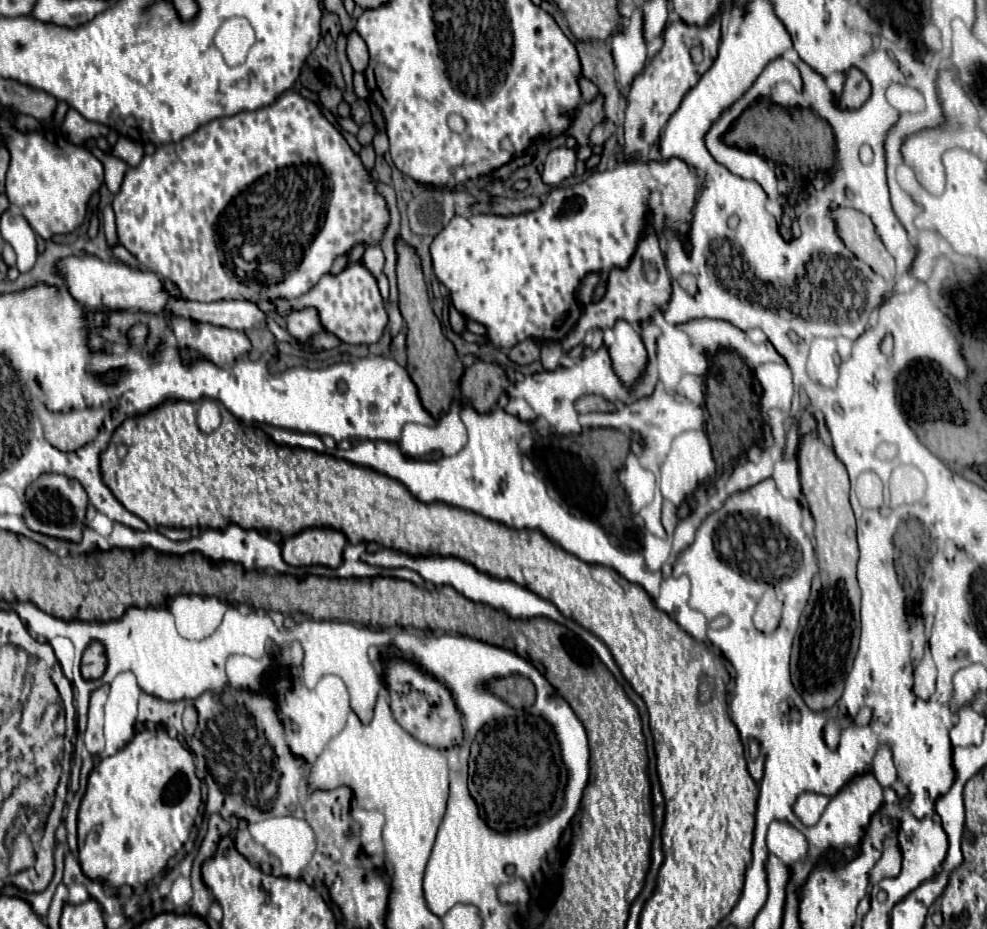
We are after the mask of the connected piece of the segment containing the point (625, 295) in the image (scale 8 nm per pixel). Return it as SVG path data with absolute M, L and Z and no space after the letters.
M647 228L629 268L625 268L625 270L613 268L611 270L609 282L607 282L607 292L605 292L603 300L597 304L587 304L583 308L579 324L575 326L573 332L569 332L561 340L561 346L565 352L569 352L577 344L581 344L581 340L585 338L585 332L589 332L591 328L601 328L601 330L611 328L615 324L615 320L627 320L631 324L647 322L665 302L669 302L669 298L671 298L671 280L669 280L669 272L665 268L663 252L659 248L659 242L657 242L653 228Z

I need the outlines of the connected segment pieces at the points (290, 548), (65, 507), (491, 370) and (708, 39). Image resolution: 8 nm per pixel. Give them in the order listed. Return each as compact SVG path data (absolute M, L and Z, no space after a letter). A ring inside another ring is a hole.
M307 528L281 542L283 560L291 566L327 566L337 568L347 540L331 528Z
M43 474L27 488L23 520L33 532L59 538L59 540L81 542L81 532L85 528L87 502L89 498L77 480L65 474Z
M481 360L469 366L461 378L461 394L479 414L493 410L507 386L509 380L505 376L505 370L501 366L487 364Z
M715 16L709 26L689 26L685 22L671 22L665 28L665 42L661 52L645 66L645 70L633 80L631 92L627 96L627 112L625 112L625 152L623 158L631 160L633 154L649 154L651 146L659 138L663 126L671 118L671 112L679 108L683 96L699 82L699 76L711 68L717 46L719 46L719 22L721 16ZM691 46L703 46L703 62L695 64L691 60Z

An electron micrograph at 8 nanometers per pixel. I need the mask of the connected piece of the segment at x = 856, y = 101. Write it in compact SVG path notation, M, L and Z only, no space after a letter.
M851 68L847 72L847 82L845 82L845 88L839 96L841 100L841 106L843 108L859 108L865 104L865 100L871 96L871 84L869 80L865 78L865 74L859 70L859 68Z

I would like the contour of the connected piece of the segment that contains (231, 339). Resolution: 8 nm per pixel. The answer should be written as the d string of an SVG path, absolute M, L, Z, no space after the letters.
M181 316L171 318L171 328L177 340L177 350L181 356L181 362L185 366L197 362L197 360L209 360L219 368L227 368L237 362L239 356L247 354L251 350L251 342L245 332L231 330L231 328L217 328L213 324L199 324L195 320L183 320Z

